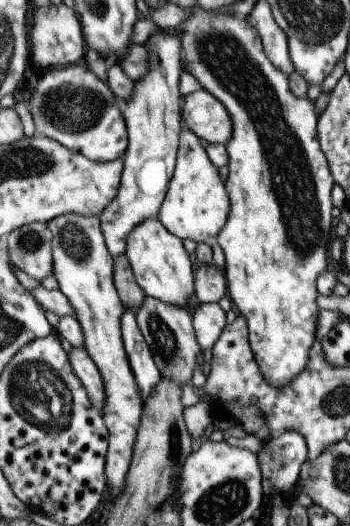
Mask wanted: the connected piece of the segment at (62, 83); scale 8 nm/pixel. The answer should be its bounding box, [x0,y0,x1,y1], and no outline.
[27,64,127,162]

